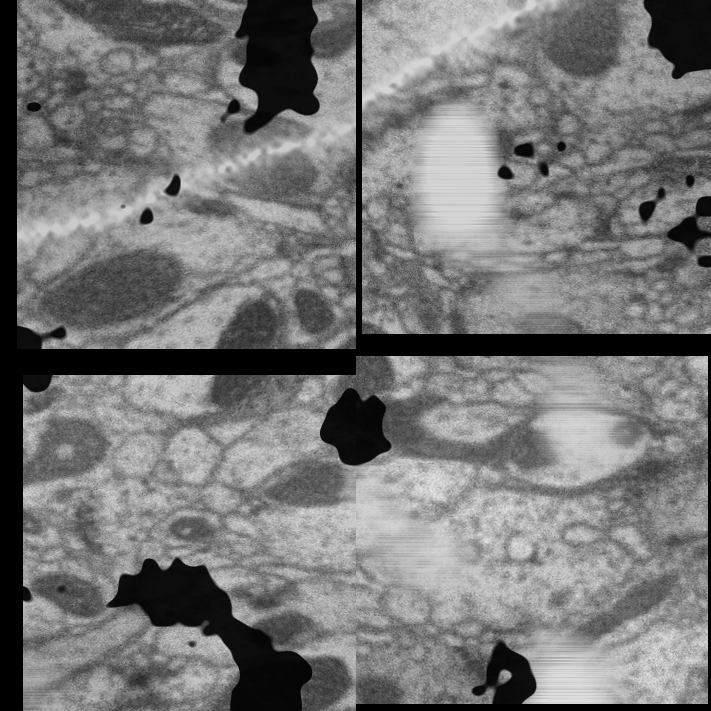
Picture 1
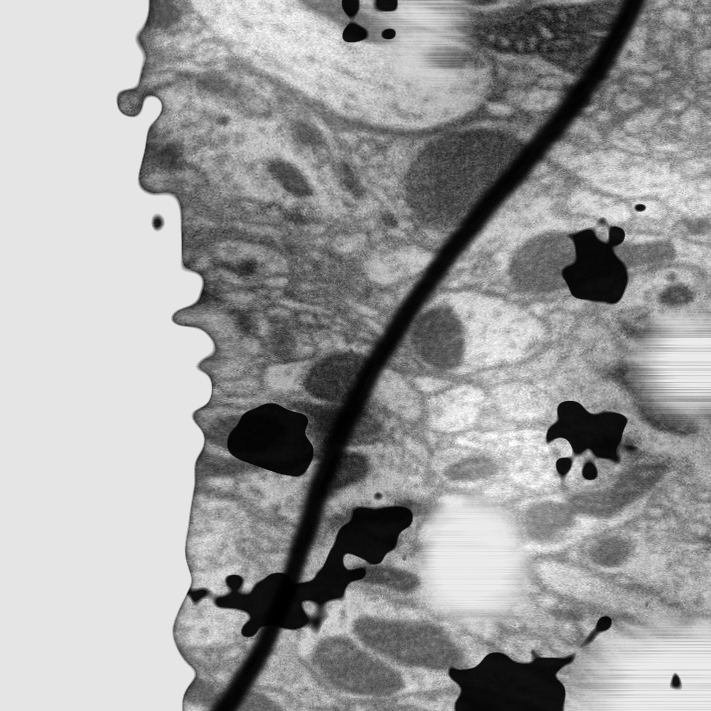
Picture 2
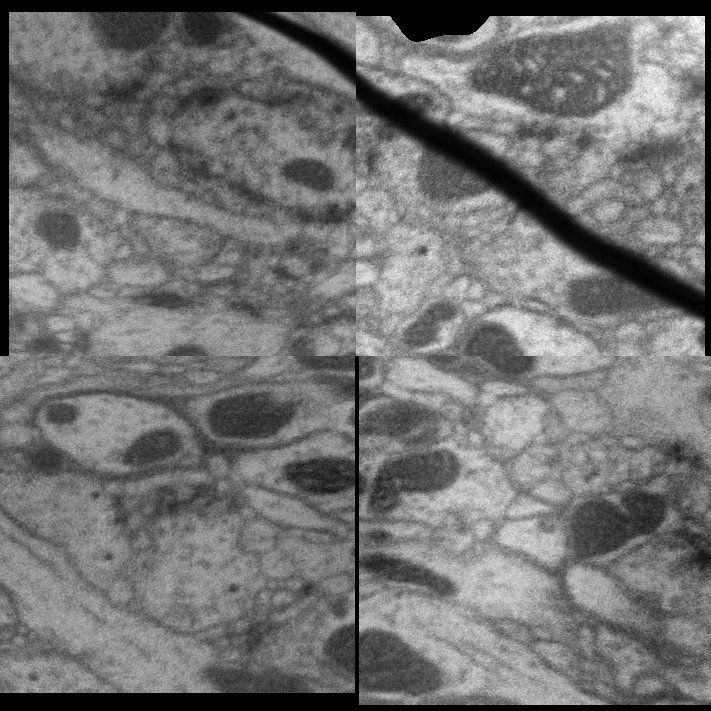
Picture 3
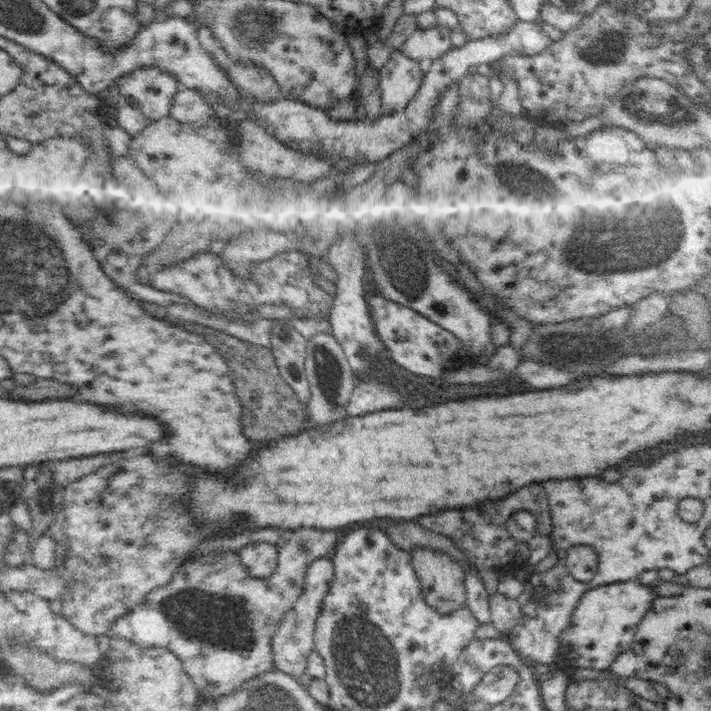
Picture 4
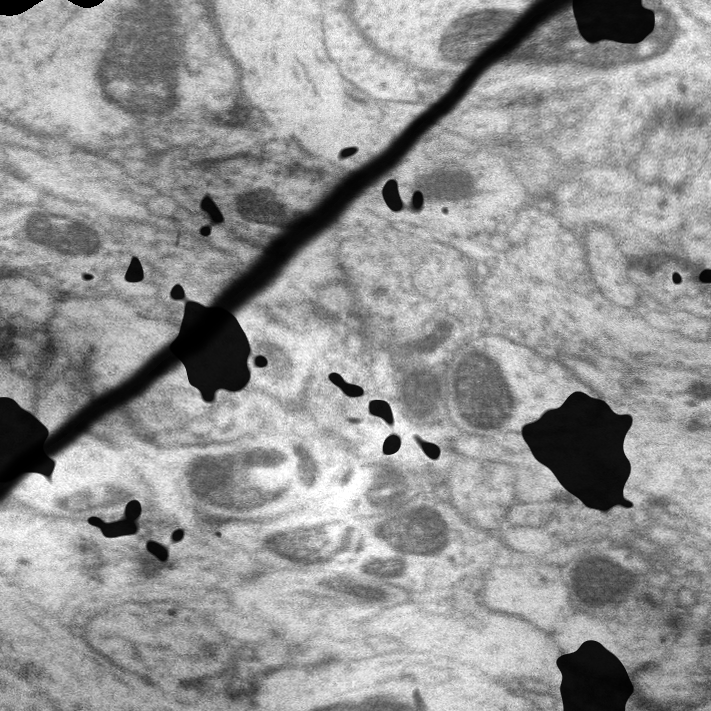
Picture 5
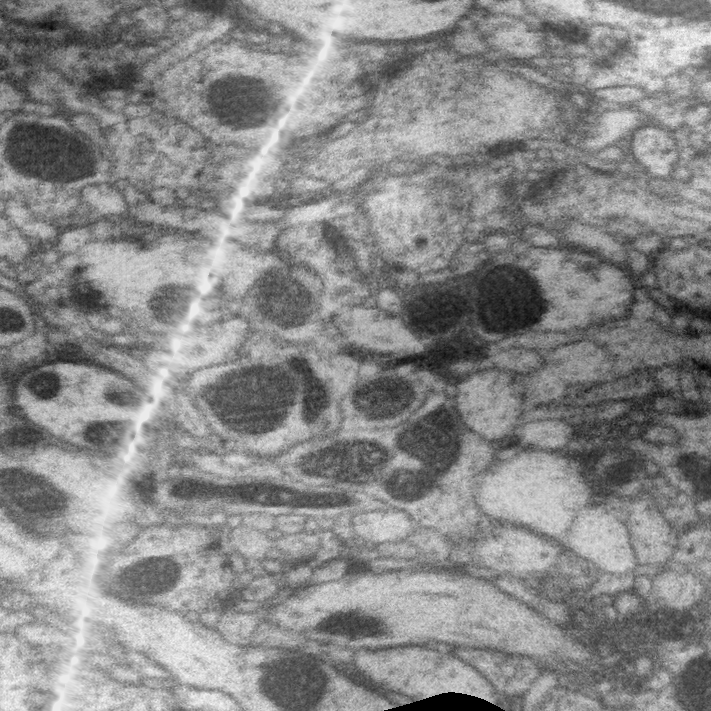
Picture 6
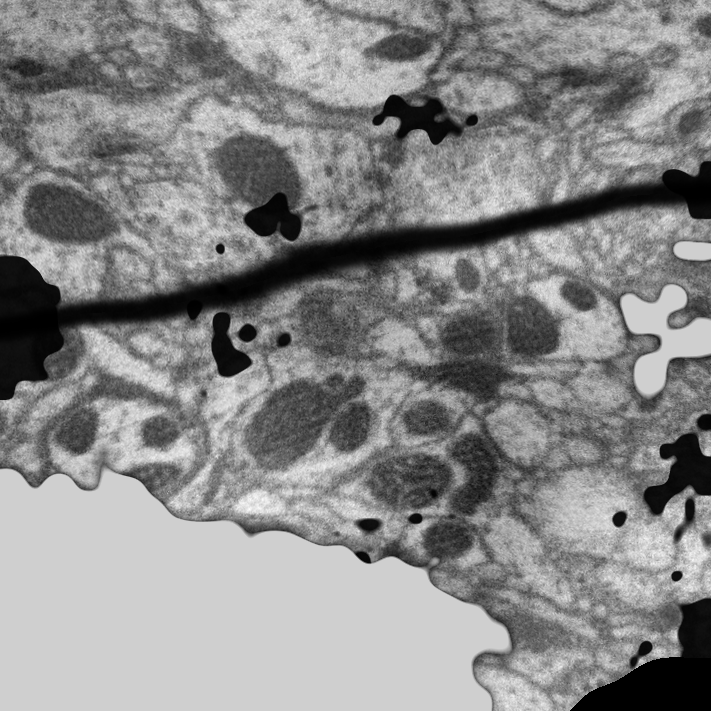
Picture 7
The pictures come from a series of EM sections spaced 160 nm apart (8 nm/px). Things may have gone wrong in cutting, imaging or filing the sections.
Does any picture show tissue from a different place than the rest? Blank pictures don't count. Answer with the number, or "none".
4

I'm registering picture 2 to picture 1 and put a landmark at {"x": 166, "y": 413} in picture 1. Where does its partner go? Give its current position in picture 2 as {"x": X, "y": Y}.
{"x": 497, "y": 358}

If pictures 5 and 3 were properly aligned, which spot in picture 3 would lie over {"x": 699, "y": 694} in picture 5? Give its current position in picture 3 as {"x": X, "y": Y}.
{"x": 699, "y": 640}

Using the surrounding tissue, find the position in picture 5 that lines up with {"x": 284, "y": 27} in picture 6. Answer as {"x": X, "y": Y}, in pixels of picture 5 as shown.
{"x": 300, "y": 144}

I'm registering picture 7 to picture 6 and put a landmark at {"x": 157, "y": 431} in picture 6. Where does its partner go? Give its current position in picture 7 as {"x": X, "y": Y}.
{"x": 200, "y": 484}

